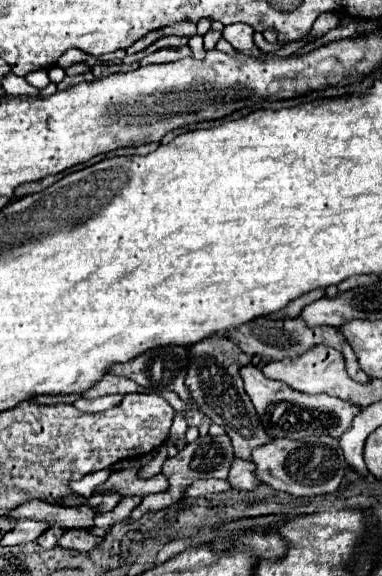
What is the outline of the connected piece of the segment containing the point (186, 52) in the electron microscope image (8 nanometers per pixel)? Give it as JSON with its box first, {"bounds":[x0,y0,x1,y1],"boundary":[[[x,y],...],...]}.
{"bounds":[141,46,191,66],"boundary":[[[183,46],[183,48],[163,48],[163,50],[157,50],[149,56],[145,56],[141,60],[141,66],[147,66],[147,64],[167,64],[167,62],[175,62],[175,60],[181,60],[181,58],[187,58],[191,56],[191,48],[189,46]]]}

